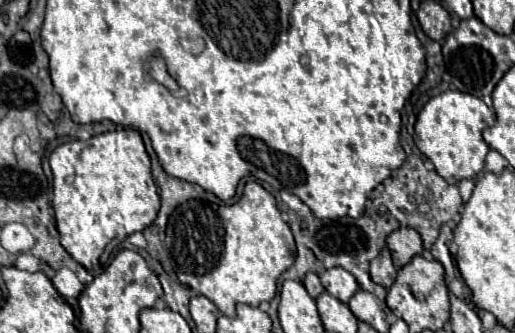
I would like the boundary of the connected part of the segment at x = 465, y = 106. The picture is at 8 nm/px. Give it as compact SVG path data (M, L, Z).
M448 90L430 98L416 118L416 146L434 162L436 172L448 182L458 184L462 178L474 178L484 170L484 158L488 144L482 138L482 130L496 122L494 112L476 96L466 92Z

